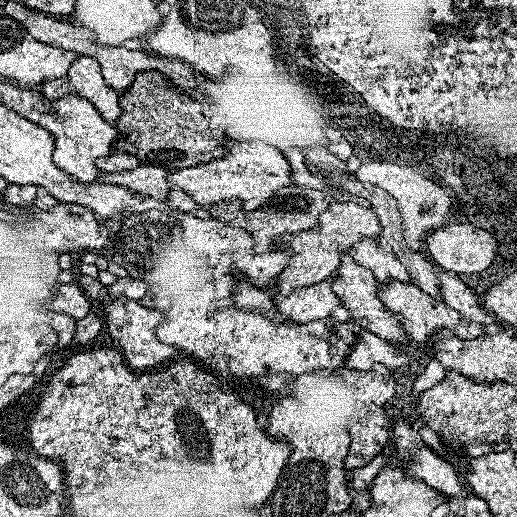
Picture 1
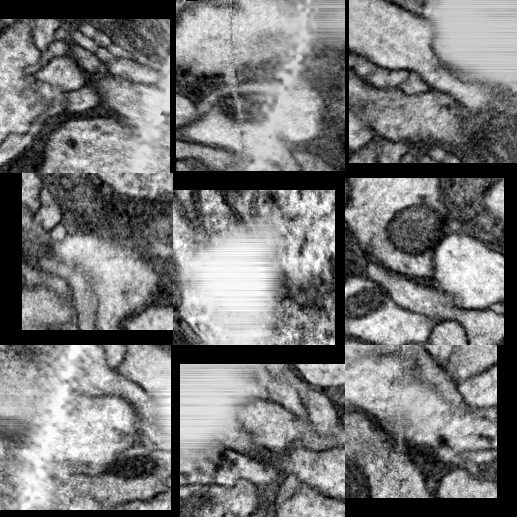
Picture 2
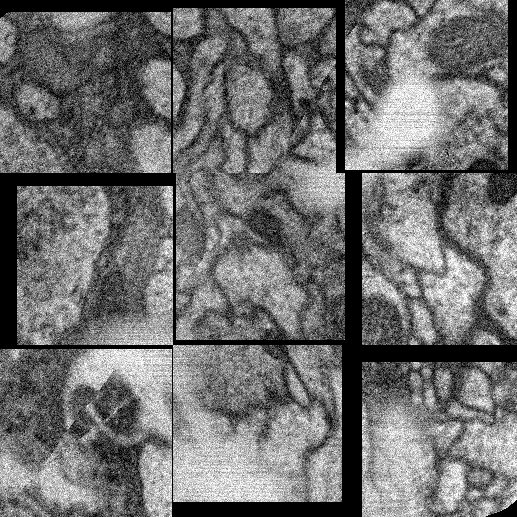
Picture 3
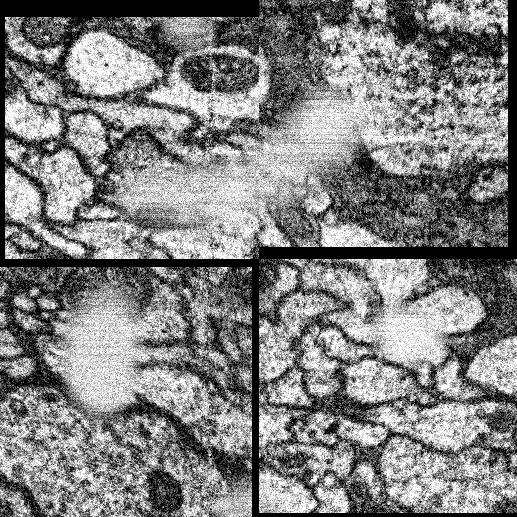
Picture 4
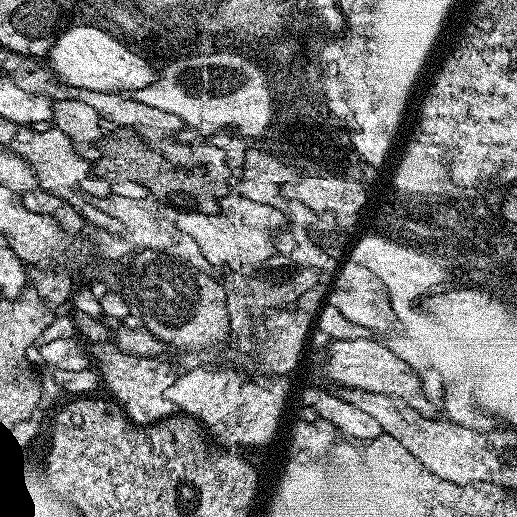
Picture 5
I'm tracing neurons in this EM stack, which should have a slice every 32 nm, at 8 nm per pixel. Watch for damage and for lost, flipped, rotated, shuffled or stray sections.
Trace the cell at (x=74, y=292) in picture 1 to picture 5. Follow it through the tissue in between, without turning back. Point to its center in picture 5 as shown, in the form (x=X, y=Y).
(x=66, y=355)

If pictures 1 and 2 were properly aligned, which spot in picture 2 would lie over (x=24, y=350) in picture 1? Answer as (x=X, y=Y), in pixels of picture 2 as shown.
(x=16, y=112)

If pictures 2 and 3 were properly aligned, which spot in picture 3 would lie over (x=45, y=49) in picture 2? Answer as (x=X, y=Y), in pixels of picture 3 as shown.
(x=461, y=418)

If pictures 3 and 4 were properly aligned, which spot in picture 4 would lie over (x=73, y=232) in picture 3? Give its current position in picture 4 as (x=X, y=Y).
(x=391, y=126)

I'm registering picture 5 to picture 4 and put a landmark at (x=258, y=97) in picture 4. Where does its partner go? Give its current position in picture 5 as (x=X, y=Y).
(x=246, y=101)

